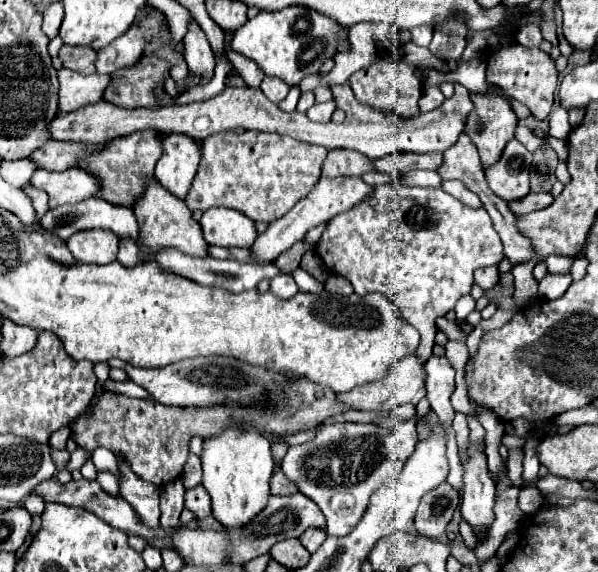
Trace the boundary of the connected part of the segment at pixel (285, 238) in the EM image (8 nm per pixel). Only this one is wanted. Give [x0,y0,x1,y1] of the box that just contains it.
[251,177,373,261]

